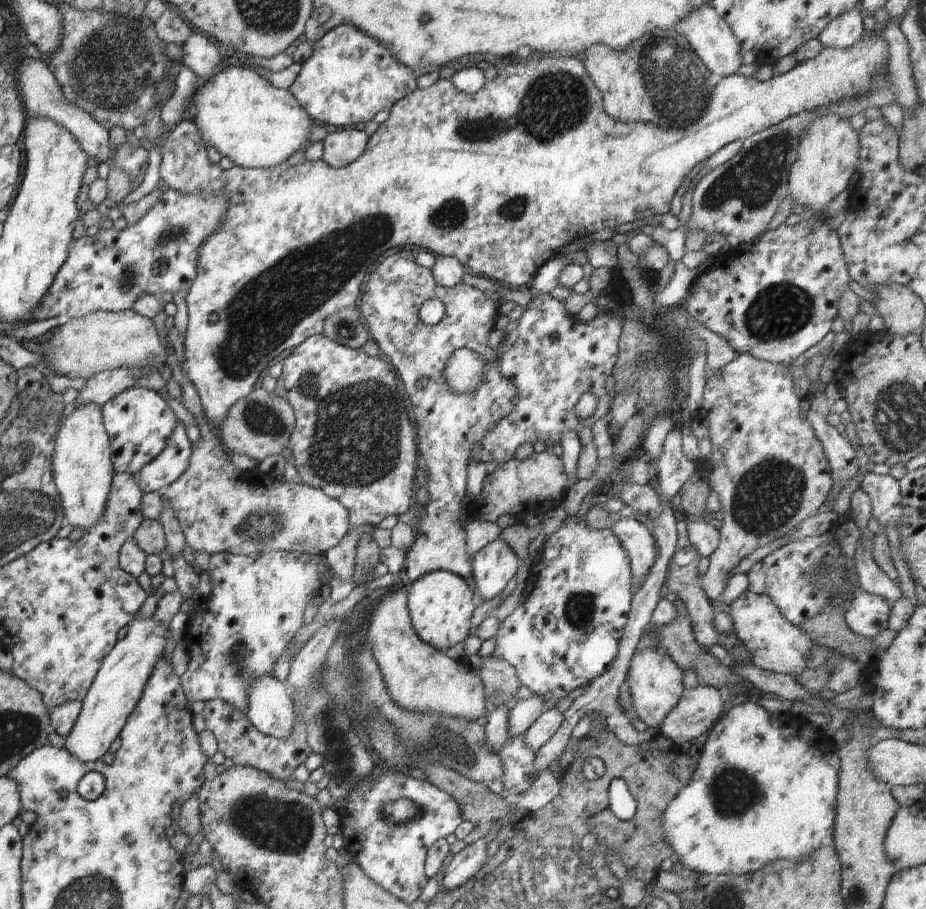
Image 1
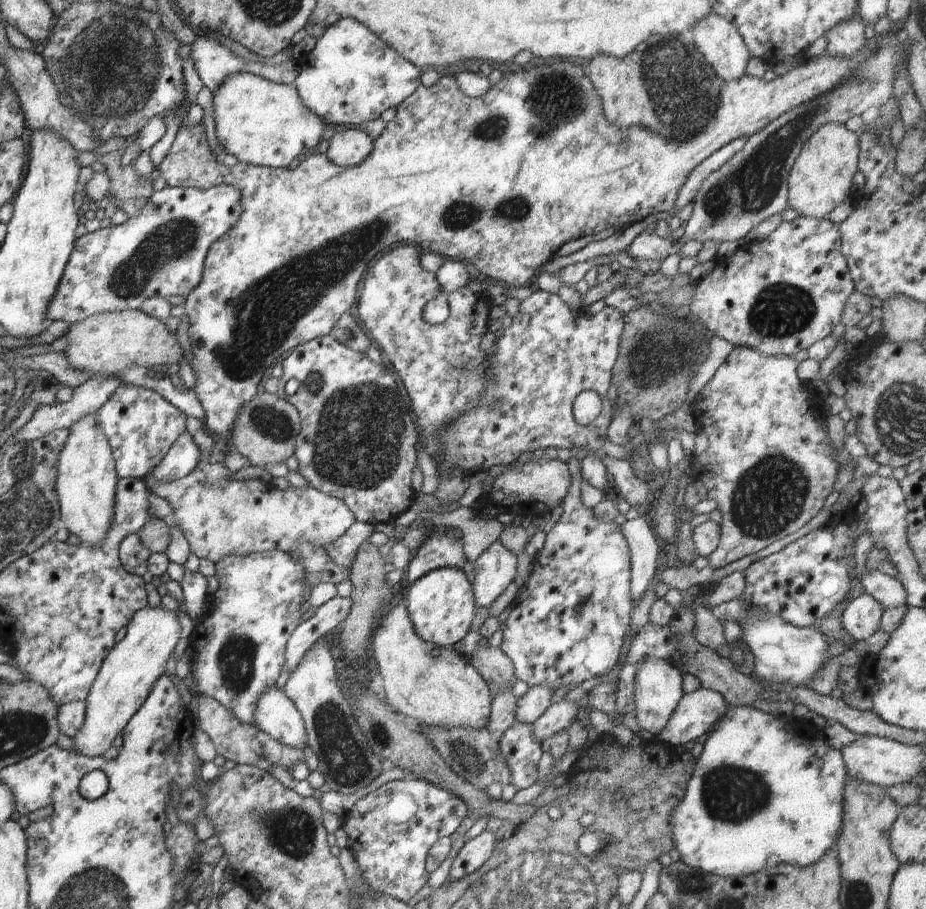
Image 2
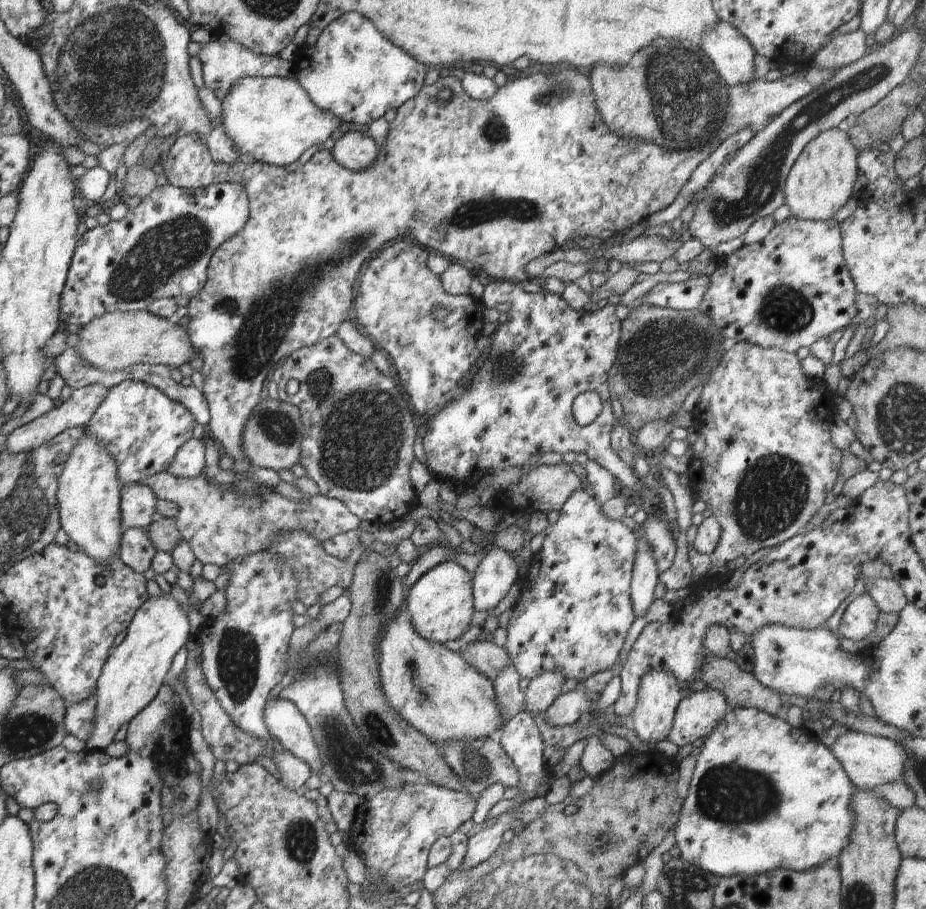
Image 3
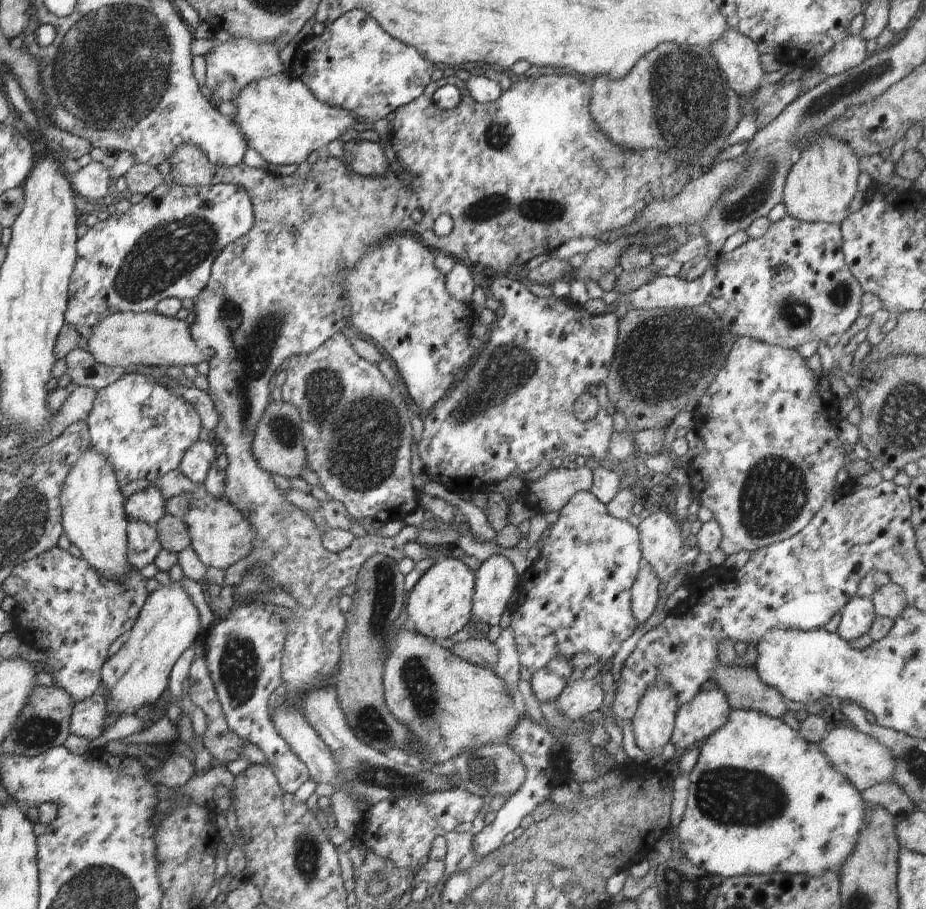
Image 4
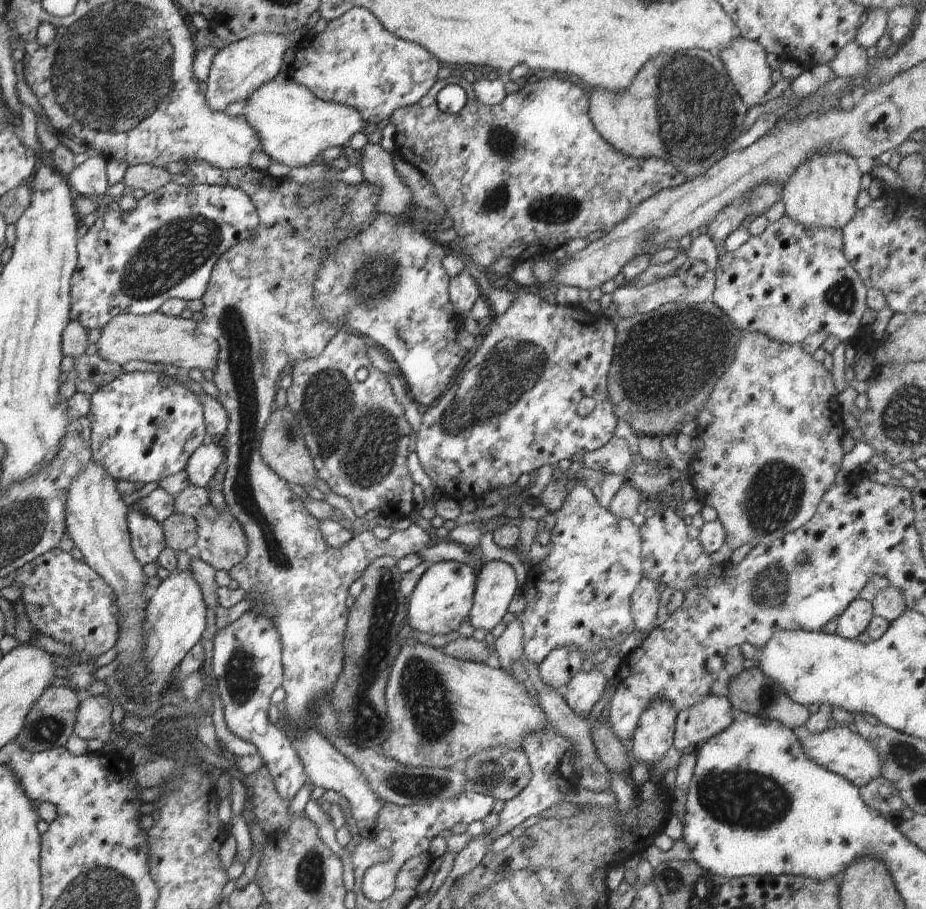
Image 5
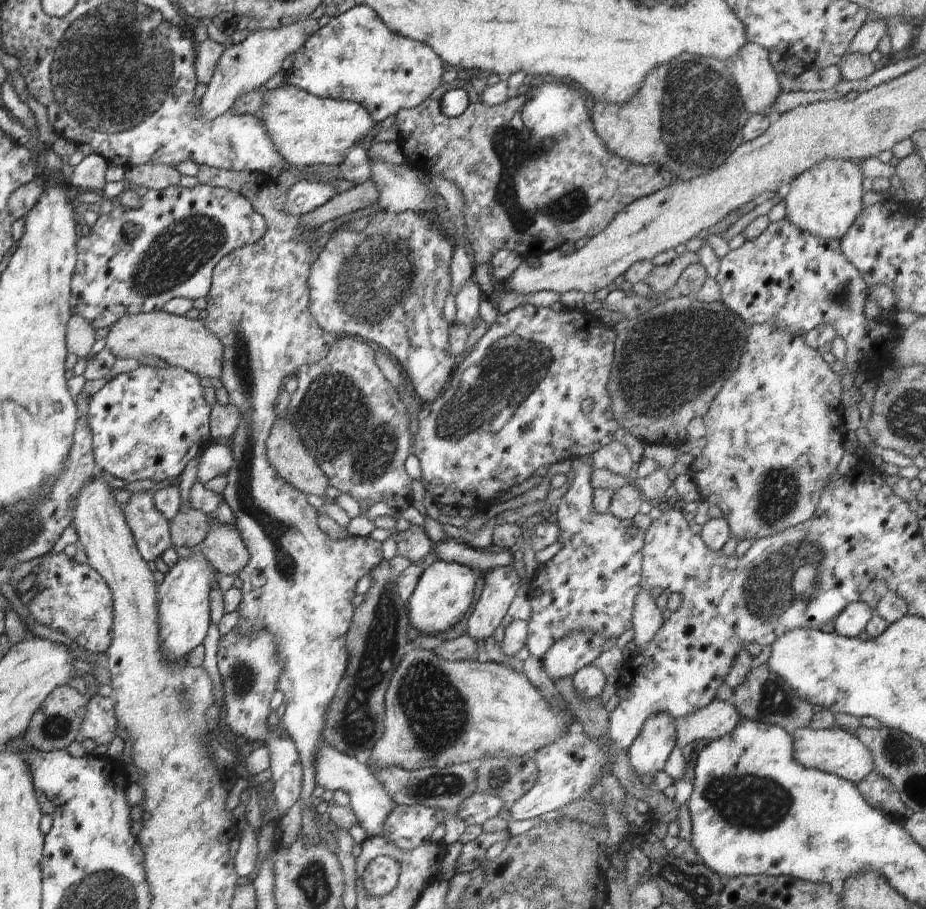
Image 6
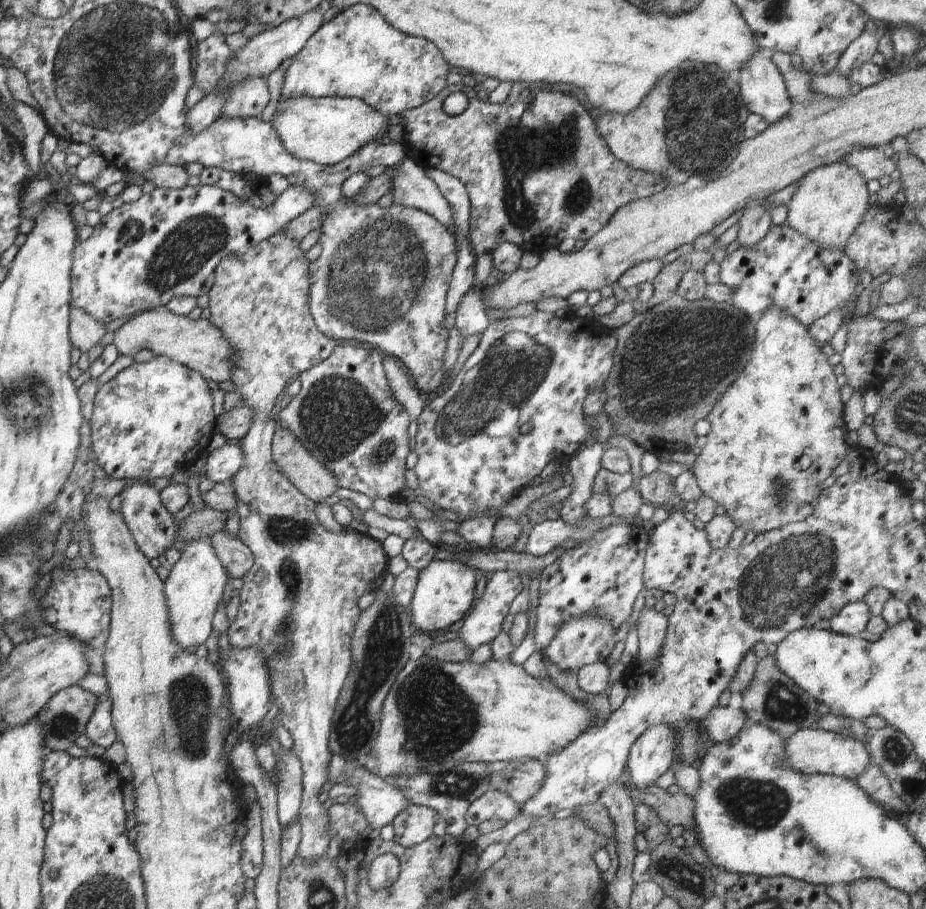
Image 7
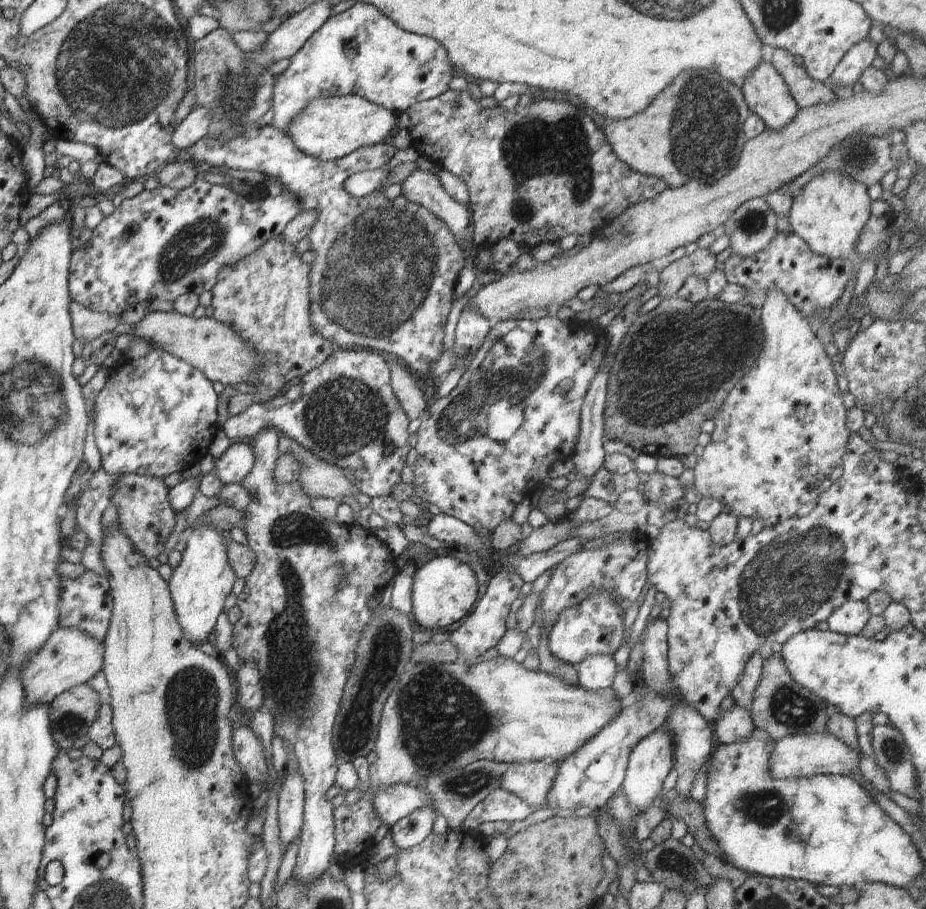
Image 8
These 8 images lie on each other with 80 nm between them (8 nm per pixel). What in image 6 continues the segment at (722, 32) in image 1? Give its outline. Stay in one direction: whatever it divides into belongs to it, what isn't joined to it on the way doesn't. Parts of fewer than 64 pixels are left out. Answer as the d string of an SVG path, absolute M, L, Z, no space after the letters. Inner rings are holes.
M748 41L743 49L736 53L735 57L730 57L726 63L734 77L742 102L750 114L759 112L768 115L768 109L772 106L774 99L782 92L781 84L778 82L778 74L774 71L769 56L768 50L759 44Z

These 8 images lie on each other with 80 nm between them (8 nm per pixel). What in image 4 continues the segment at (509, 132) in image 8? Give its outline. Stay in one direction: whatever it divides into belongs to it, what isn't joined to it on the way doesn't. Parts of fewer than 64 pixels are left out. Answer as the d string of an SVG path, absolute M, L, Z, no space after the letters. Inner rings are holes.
M566 72L564 74L550 74L546 76L538 76L538 78L528 78L528 80L520 80L512 83L511 87L502 91L500 98L491 103L479 103L474 102L472 95L468 92L466 83L461 81L455 75L451 77L442 77L441 79L428 83L425 88L425 92L422 93L416 100L409 102L407 105L401 106L394 112L394 120L390 122L390 126L393 126L392 135L389 137L389 146L394 150L394 156L398 160L398 164L402 166L402 170L408 173L410 176L410 186L406 186L404 181L400 179L396 173L390 171L390 168L386 176L376 175L371 177L365 177L357 175L352 171L348 171L347 165L338 157L332 156L328 152L328 148L322 148L310 161L310 171L306 177L300 177L298 173L291 175L281 176L276 175L266 167L249 167L245 163L241 162L233 167L223 167L213 165L208 157L198 148L198 146L184 143L178 145L177 149L167 158L167 162L170 163L171 171L169 175L172 178L172 182L182 185L183 187L195 187L204 185L217 185L218 183L232 183L240 185L246 189L249 194L253 213L255 216L254 224L252 228L241 236L233 243L226 245L220 254L214 259L211 266L211 275L208 284L204 287L204 290L198 297L193 299L194 308L190 312L194 313L194 322L189 326L191 337L200 346L210 347L214 354L209 360L209 372L206 375L208 378L208 396L212 399L215 406L219 421L212 431L212 439L224 443L224 454L228 458L228 466L226 471L225 481L225 495L229 498L229 501L245 516L245 519L250 521L253 529L257 532L257 537L253 542L252 552L242 560L234 563L229 569L226 569L223 585L235 585L238 584L248 569L258 567L265 575L271 578L271 581L275 584L274 591L278 592L278 588L288 592L294 598L296 598L299 607L294 609L295 616L286 621L285 627L287 628L287 635L285 645L283 648L283 655L281 658L281 671L283 682L285 682L288 690L288 701L297 704L296 696L300 696L310 689L318 689L320 687L327 686L327 679L330 676L330 672L334 670L334 666L339 664L340 639L344 634L346 626L345 614L339 609L338 601L342 596L341 589L354 584L357 579L357 574L361 569L361 566L375 554L385 554L389 556L394 562L399 563L403 558L402 547L404 544L410 541L415 542L415 536L417 535L418 527L412 528L412 525L406 525L396 536L394 537L382 537L380 535L367 534L361 538L355 538L352 544L348 546L346 550L339 553L333 553L324 548L321 541L321 532L316 526L316 523L303 511L300 507L293 505L287 497L283 495L280 488L276 487L276 484L272 481L271 473L265 471L254 458L252 454L252 441L255 435L256 425L267 407L267 404L271 400L270 393L272 392L272 382L274 376L279 372L281 368L286 364L286 360L290 357L295 357L301 354L313 353L319 346L322 346L324 342L328 340L332 335L340 333L346 330L346 324L349 318L352 316L349 314L349 307L346 304L346 285L343 285L345 278L340 274L342 271L352 269L357 265L359 260L366 254L366 248L370 245L378 243L383 237L387 235L402 234L404 232L414 234L431 250L437 253L443 253L448 256L454 257L458 262L470 265L474 269L492 268L500 274L507 274L510 277L517 277L518 272L524 268L529 260L532 260L535 256L540 254L548 254L557 250L559 246L562 246L572 238L584 238L585 236L597 237L602 232L610 232L610 230L618 230L623 226L629 226L634 223L643 210L653 201L659 201L660 199L674 198L685 186L690 182L695 173L695 169L692 165L686 165L684 163L676 163L669 156L666 156L662 151L658 149L646 149L635 151L624 145L616 145L608 136L606 136L602 129L599 128L597 122L592 118L590 112L591 105L591 85L590 81L577 76L576 74L570 74ZM444 85L454 85L459 88L461 101L454 108L442 110L434 101L433 94L440 87ZM440 214L448 214L450 218L453 218L453 231L445 237L437 236L432 230L434 221Z

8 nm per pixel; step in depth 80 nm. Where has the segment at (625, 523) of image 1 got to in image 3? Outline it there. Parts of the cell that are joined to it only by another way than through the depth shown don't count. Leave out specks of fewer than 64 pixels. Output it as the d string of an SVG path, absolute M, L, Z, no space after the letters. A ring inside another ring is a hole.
M643 526L634 527L632 532L635 534L635 561L632 569L631 578L631 601L636 617L645 616L654 600L654 589L658 584L658 575L653 550L645 539Z

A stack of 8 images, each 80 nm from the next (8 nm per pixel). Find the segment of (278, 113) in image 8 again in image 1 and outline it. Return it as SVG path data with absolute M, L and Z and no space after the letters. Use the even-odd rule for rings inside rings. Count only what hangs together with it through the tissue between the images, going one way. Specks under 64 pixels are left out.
M349 24L338 25L315 42L312 55L301 65L289 91L314 122L325 126L366 123L417 89L418 73L401 65L389 48Z

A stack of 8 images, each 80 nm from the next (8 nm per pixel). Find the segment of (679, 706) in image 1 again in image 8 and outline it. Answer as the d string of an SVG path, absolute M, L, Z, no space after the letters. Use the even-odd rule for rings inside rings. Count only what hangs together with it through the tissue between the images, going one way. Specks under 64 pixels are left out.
M738 705L721 711L711 726L713 734L725 745L746 740L755 729L750 712Z

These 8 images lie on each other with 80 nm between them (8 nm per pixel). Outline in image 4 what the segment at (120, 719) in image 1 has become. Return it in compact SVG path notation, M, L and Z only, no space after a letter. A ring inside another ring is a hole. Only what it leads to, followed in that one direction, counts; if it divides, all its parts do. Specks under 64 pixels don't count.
M170 582L167 586L159 586L154 592L149 593L145 605L136 614L128 640L101 668L101 681L108 692L105 694L107 716L111 712L118 714L119 718L126 714L138 715L140 708L158 704L158 700L167 694L172 666L176 664L182 652L193 645L200 628L198 610L192 604L188 594L184 592L181 582Z

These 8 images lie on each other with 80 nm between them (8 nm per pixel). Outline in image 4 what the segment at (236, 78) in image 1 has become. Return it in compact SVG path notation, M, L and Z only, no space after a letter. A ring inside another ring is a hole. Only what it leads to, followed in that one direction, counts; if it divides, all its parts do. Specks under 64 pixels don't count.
M291 72L250 82L236 95L235 99L236 112L230 115L230 118L239 127L240 134L243 134L249 148L254 148L268 165L299 165L306 160L311 160L322 148L327 148L332 141L340 140L342 133L353 128L354 124L357 123L347 110L328 106L314 98L310 89Z

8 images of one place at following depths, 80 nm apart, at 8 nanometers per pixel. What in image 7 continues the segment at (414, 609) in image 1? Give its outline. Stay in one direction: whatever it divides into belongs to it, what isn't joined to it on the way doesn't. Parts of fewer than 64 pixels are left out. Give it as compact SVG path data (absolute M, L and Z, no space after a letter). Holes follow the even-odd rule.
M428 559L429 566L419 571L417 585L411 600L410 614L415 630L419 632L432 632L444 630L466 616L472 608L476 576L474 568L459 560L433 561Z

